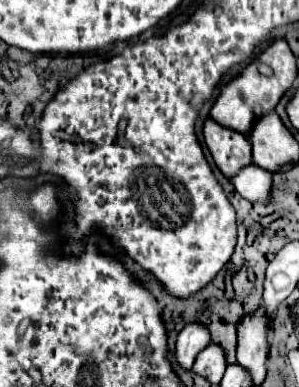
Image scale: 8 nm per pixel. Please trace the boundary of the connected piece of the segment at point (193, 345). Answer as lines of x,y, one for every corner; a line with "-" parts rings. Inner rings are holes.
187,324
175,344
175,360
183,370
189,370
197,358
197,354
209,346
209,330
203,324

